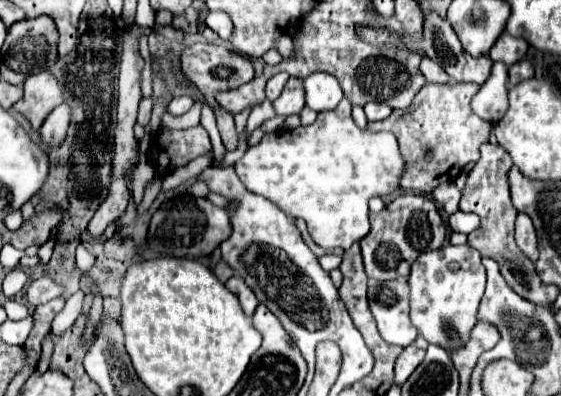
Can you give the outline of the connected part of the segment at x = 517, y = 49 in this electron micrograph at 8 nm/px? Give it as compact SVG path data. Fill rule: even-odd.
M503 32L499 36L499 40L495 42L495 46L491 48L489 56L493 62L503 62L505 66L511 66L527 54L527 48L529 48L529 44L525 40Z

